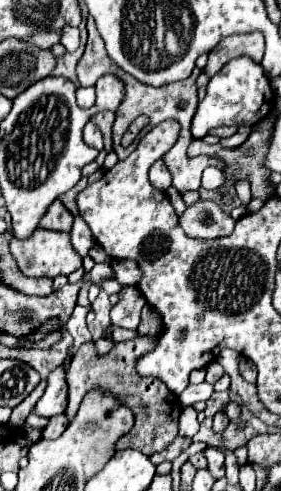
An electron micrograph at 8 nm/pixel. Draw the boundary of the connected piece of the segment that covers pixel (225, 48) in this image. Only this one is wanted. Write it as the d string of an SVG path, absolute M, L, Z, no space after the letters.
M250 32L250 34L234 34L226 36L210 54L208 54L208 64L204 68L206 76L214 76L226 62L238 58L238 56L248 56L254 62L260 62L264 54L264 34L262 32Z

